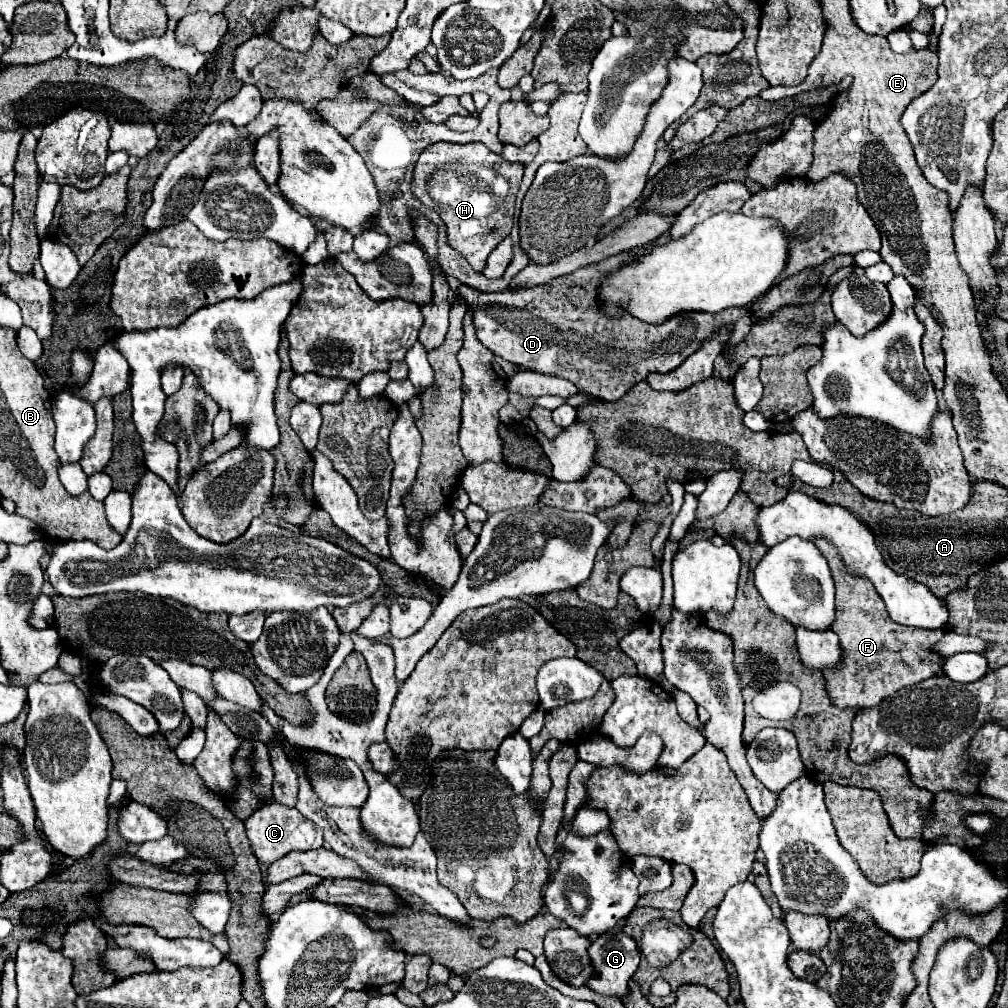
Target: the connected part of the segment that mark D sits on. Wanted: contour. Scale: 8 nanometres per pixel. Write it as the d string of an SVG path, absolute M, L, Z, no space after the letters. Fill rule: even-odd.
M636 248L630 252L622 252L616 256L610 256L598 264L588 264L584 268L578 268L572 274L554 278L548 284L540 284L540 286L532 286L528 290L520 288L520 290L506 290L506 292L478 292L470 286L460 286L456 292L460 296L464 296L468 310L474 314L474 324L476 324L476 332L480 342L492 350L496 356L532 370L532 372L540 372L540 374L550 374L550 376L558 376L558 378L566 378L572 384L576 384L584 394L594 396L598 400L604 402L616 402L620 400L634 384L642 382L648 378L648 374L652 372L672 372L674 368L678 368L690 354L694 354L700 344L712 334L716 332L722 324L734 324L734 332L732 338L728 342L728 346L724 348L724 352L728 352L730 346L736 346L742 336L746 336L750 332L750 316L746 316L744 308L730 308L726 312L718 312L718 314L706 314L706 312L690 312L690 314L680 314L676 318L670 318L668 322L664 322L662 326L650 326L644 324L632 316L622 316L622 318L606 318L600 312L600 306L596 302L596 290L600 280L608 274L614 272L616 268L620 268L626 260L636 258L644 252L644 248Z

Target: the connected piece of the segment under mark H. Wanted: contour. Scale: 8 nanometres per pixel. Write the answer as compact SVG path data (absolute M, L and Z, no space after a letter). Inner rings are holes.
M438 142L420 154L414 170L412 192L444 220L448 244L468 258L476 272L486 266L488 254L510 234L514 200L524 176L524 164L508 162L484 144Z

